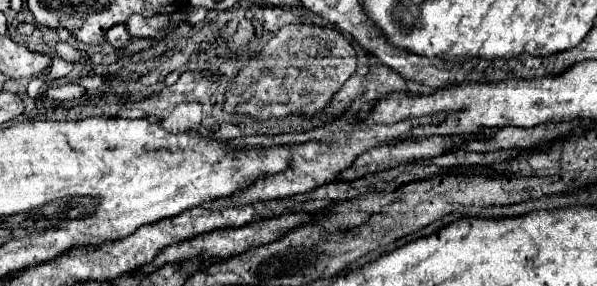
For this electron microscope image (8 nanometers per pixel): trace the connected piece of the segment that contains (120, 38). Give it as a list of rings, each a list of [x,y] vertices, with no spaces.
[[[117,25],[115,29],[111,29],[109,31],[109,37],[107,37],[107,43],[109,45],[113,45],[113,47],[125,47],[125,45],[129,45],[131,43],[131,39],[133,39],[133,35],[127,31],[127,27],[125,25]]]

